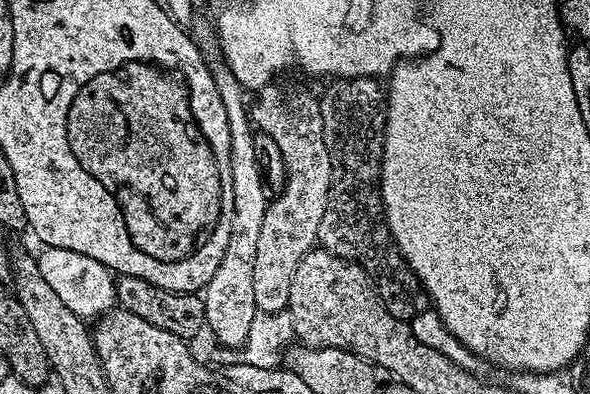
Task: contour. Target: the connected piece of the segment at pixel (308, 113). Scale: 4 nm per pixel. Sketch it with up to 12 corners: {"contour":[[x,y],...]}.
{"contour":[[296,83],[255,92],[251,122],[278,141],[287,181],[263,217],[257,310],[288,306],[313,250],[332,162],[319,98]]}

